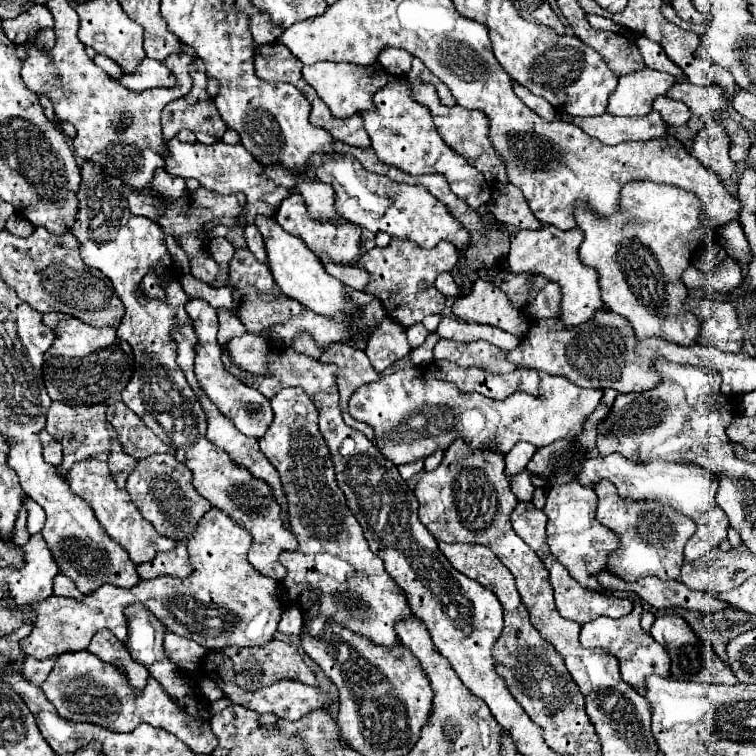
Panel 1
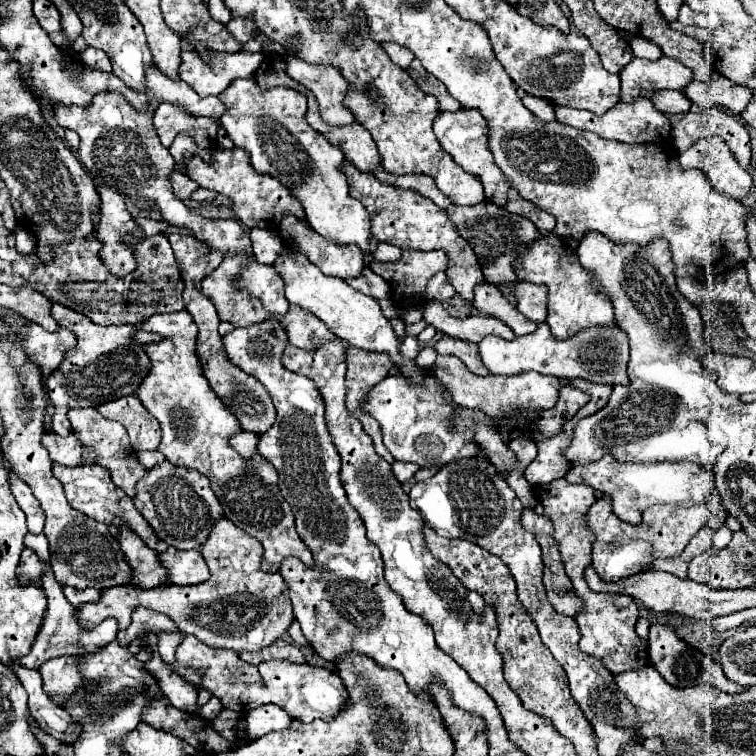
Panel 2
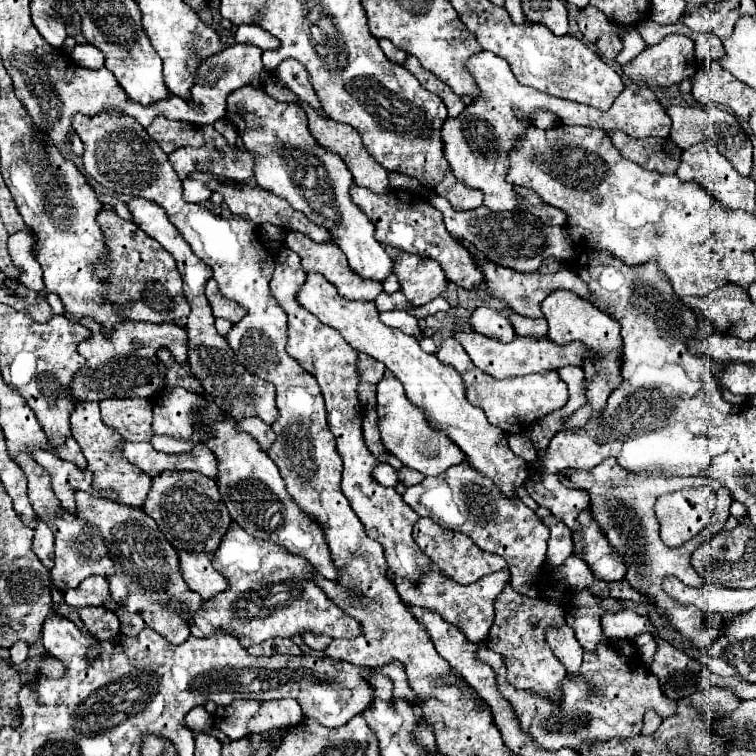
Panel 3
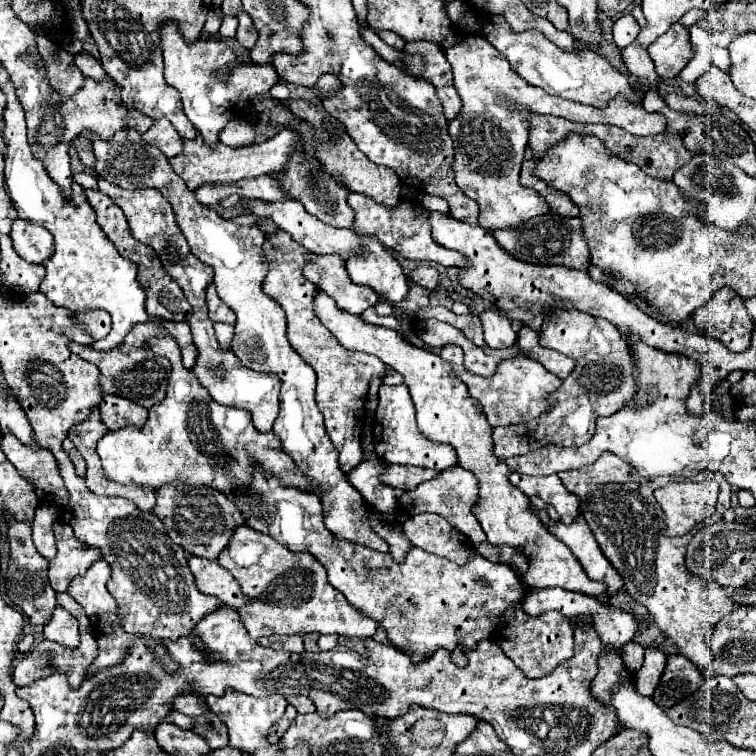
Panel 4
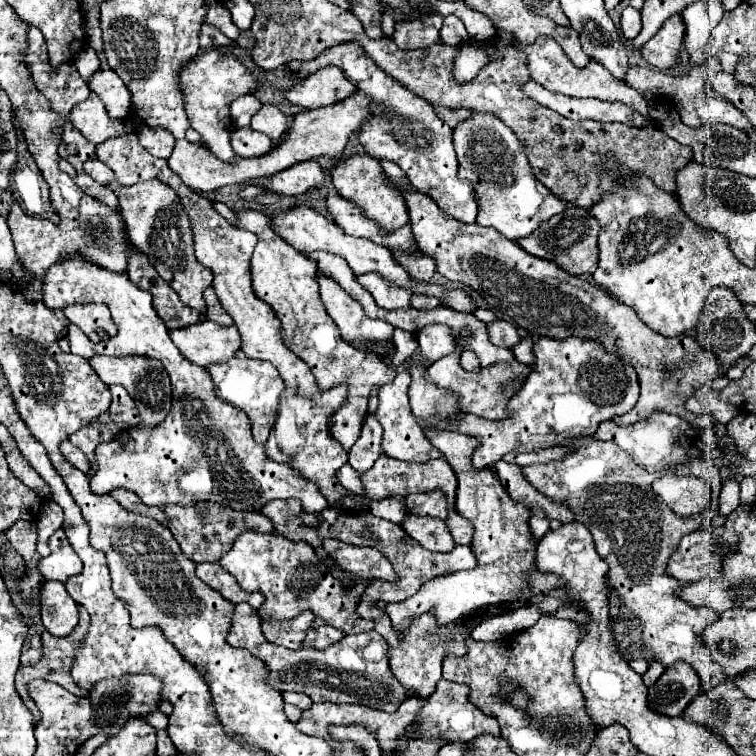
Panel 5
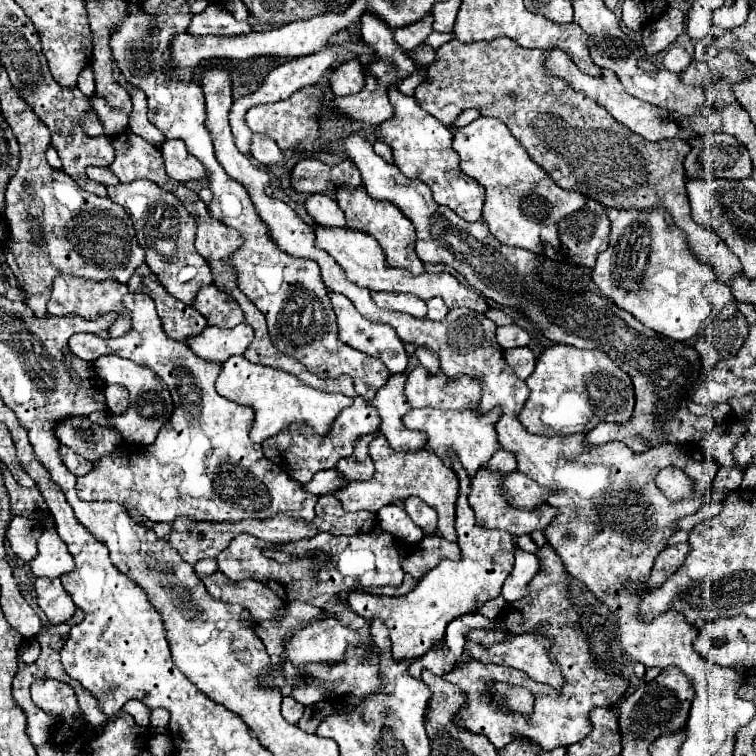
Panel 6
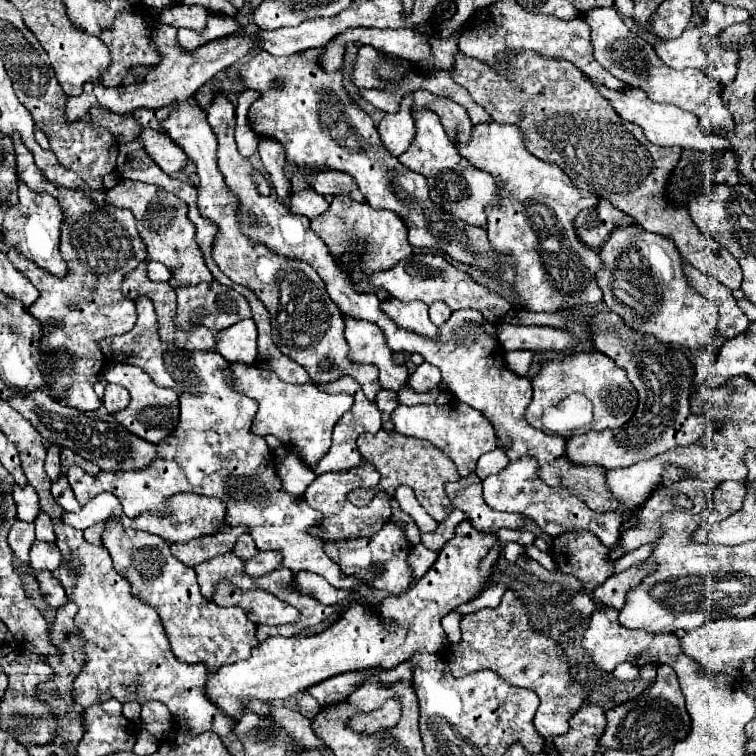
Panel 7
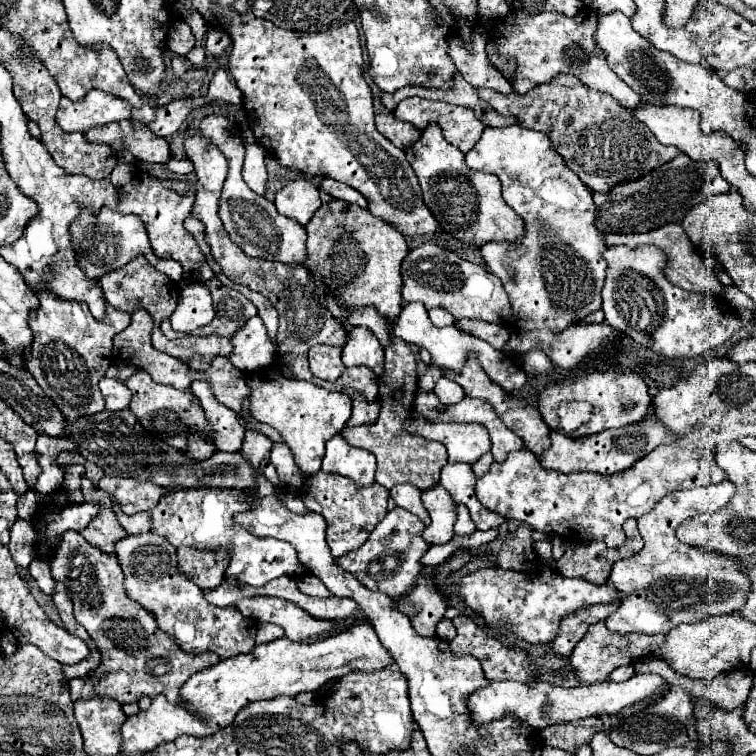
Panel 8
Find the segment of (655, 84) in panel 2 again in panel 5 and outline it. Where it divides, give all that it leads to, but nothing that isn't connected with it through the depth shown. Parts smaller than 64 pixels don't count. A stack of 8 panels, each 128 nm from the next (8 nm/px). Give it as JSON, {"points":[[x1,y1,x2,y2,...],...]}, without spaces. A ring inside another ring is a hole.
{"points":[[674,14,642,46,642,58,648,64,652,64,652,66,656,66,660,70,672,68,676,64,682,38,684,38,684,22,682,22,682,16,680,14]]}

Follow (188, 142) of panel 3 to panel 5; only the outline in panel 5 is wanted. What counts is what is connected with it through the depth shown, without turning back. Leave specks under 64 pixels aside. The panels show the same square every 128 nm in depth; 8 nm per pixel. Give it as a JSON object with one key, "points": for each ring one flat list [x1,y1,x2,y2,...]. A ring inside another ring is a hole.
{"points":[[142,128,140,130,140,144,158,158,168,158,174,148,174,136,164,128]]}

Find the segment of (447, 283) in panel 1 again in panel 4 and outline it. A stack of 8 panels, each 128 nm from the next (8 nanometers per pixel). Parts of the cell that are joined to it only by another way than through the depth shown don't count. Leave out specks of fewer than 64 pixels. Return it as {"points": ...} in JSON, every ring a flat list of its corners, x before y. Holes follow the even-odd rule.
{"points":[[420,266,410,274,410,280,418,286,424,286,428,290,434,290,438,284,438,270,434,266]]}

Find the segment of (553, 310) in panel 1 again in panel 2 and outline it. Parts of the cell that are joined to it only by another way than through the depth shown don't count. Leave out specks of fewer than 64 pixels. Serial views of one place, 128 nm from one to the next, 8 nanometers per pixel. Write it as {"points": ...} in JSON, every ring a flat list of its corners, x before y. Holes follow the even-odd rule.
{"points":[[516,282,512,288,512,294,516,298,516,308,530,318,532,322,544,322,546,320,546,286,544,284,530,284,530,282]]}

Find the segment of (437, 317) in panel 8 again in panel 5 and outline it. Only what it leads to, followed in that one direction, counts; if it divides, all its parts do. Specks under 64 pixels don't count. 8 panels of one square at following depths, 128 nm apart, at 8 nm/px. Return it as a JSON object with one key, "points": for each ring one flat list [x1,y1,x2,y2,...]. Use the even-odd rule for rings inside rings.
{"points":[[414,294,414,298,412,298,412,308,416,308,416,310,434,310,440,304,442,302,438,298,430,298,430,296,418,296,418,294]]}

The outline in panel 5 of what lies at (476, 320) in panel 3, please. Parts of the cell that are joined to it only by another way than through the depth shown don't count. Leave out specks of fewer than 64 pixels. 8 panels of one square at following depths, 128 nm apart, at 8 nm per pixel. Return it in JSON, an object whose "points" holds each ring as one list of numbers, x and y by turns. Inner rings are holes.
{"points":[[496,320,496,322,488,324,488,334,490,334,492,344,504,346,504,348,512,348,514,344,518,344,522,340,516,326,506,320]]}

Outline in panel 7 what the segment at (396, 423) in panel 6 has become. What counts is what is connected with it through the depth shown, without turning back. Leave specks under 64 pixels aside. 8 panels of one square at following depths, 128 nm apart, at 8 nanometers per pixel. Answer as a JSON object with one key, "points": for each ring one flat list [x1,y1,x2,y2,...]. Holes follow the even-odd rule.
{"points":[[382,390,378,396,376,396,376,404,382,412,382,418,384,418,384,428,386,430,394,430,394,424,390,420,390,414,392,410,398,406,398,400,396,400,396,392,390,392,390,390]]}

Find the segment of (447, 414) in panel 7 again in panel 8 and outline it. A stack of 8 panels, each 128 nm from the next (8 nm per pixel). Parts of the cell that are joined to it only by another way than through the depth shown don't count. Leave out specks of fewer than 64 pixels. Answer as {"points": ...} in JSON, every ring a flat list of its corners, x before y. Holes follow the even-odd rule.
{"points":[[412,414,412,422,408,426,414,434,428,440,440,440,448,450,450,462,472,464,490,450,488,432,480,424,432,424]]}

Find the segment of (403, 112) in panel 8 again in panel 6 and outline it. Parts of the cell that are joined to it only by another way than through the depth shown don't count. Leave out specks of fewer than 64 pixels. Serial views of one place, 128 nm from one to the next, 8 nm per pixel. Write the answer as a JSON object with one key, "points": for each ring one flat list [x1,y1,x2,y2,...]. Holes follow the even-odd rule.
{"points":[[452,38,448,44,438,48,438,60,428,66,428,72,430,80,422,82,416,88,414,98,426,112,436,116,449,129,454,126,456,116,460,116,466,108,478,108,482,116,492,116,508,124,510,132,526,148,530,158,538,166,542,166,558,186,566,190,578,190,586,198,594,198,608,208,640,212,646,212,650,208,664,208,672,216,674,226,684,230,690,252,698,260,710,264,722,284,730,286,730,280,734,280,734,276,742,272,738,256,734,256,726,248,718,234,696,224,690,218,690,204,684,188,686,176,682,166,684,156,690,152,690,144,678,138,662,142,642,140,642,136,630,132,624,124,618,124,618,120,614,120,602,106,594,104,594,100,582,96,580,92,574,92,570,84,566,84,562,78,546,72,546,50,522,48,510,38,498,38,478,44,462,44]]}

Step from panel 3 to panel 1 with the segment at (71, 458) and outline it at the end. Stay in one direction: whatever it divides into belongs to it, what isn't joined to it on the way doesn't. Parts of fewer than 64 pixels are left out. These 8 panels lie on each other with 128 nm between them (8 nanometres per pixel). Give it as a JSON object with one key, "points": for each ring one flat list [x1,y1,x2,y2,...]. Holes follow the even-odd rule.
{"points":[[42,430,42,448,44,448,44,460,60,466,62,464,62,444,58,444,46,430]]}

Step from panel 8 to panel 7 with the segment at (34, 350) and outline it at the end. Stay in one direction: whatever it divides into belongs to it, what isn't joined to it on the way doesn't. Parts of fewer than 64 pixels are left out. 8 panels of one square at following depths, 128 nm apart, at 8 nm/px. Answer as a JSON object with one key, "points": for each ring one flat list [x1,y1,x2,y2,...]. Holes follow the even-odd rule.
{"points":[[14,136,14,148,18,178,28,188,54,196,64,210,60,238,60,252,68,262,68,274,64,278,54,278,50,272,38,268,16,250,10,250,8,254,10,262,40,292,40,298,28,308,28,312,44,328,40,340,40,372,58,402,78,410,98,410,102,400,96,396,94,384,106,366,98,342,108,336,130,332,134,328,136,312,130,310,130,300,120,296,120,284,124,276,136,268,136,264,146,260,146,244,136,230,134,214,130,210,122,210,112,204,94,204,84,192,56,188,44,180,34,164,32,154,24,148,18,136],[148,262,148,276,150,276,150,280,164,280,164,282,168,282,170,280,170,268,166,268,164,264,160,264,160,262],[46,368,50,370,48,374,44,372]]}

